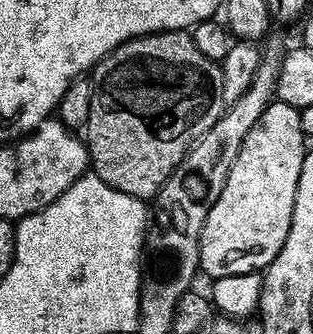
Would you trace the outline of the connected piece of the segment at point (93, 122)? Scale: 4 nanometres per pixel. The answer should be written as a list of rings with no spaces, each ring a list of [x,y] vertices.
[[[161,30],[158,34],[145,34],[139,38],[129,38],[127,42],[119,44],[112,53],[105,54],[88,78],[92,88],[92,108],[88,108],[84,141],[86,151],[90,154],[90,166],[93,173],[97,174],[100,180],[104,180],[104,184],[108,184],[128,196],[136,196],[143,200],[153,199],[161,186],[168,180],[170,173],[176,168],[176,164],[180,164],[180,160],[185,156],[187,150],[197,142],[201,134],[208,132],[208,128],[212,128],[212,124],[216,124],[216,120],[222,115],[224,103],[221,96],[221,78],[221,65],[208,60],[208,56],[204,56],[204,52],[200,52],[200,48],[196,48],[192,36],[185,30]]]

